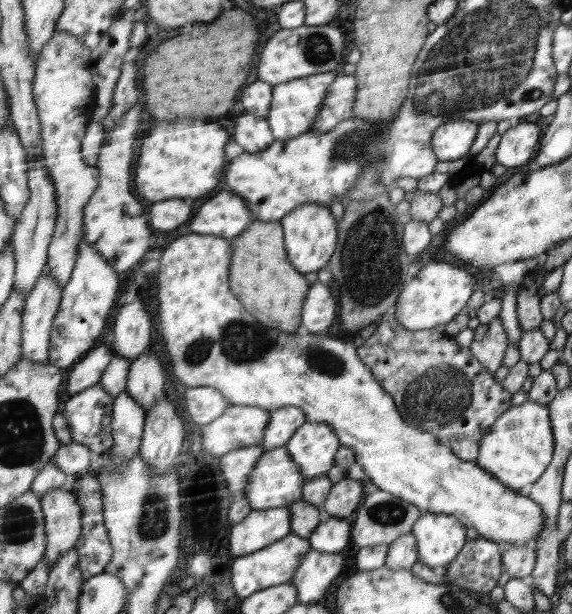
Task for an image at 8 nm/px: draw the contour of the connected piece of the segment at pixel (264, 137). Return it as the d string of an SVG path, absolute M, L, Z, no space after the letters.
M253 114L240 116L238 126L234 130L234 142L250 154L258 154L268 149L275 139L268 119L258 118Z

